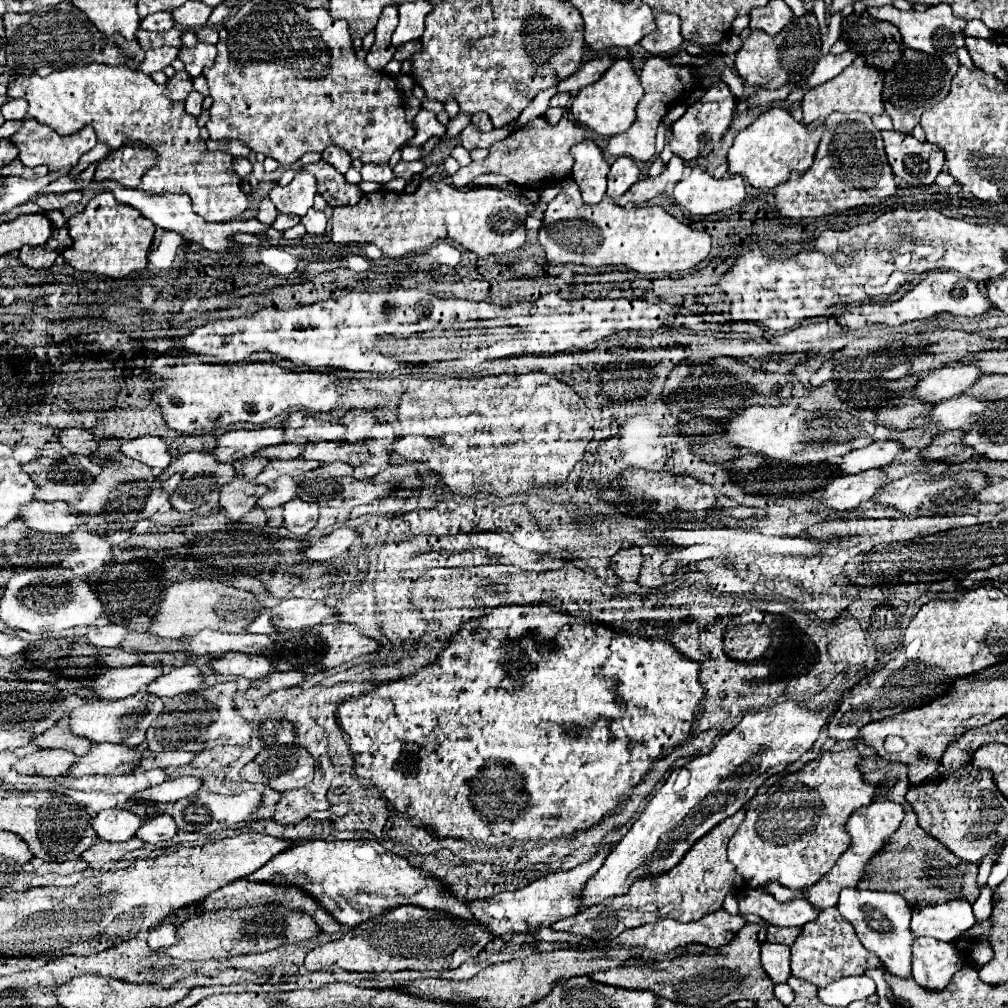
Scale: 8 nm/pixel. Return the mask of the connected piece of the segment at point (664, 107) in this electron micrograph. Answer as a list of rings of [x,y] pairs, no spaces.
[[[650,56],[640,70],[640,80],[644,86],[644,98],[642,104],[638,104],[638,116],[636,116],[636,124],[632,124],[630,130],[626,130],[624,134],[618,134],[614,138],[610,138],[606,152],[614,158],[620,156],[628,156],[636,162],[648,162],[652,160],[652,156],[656,154],[656,130],[660,120],[664,118],[664,114],[668,112],[670,106],[674,106],[676,102],[682,102],[686,92],[690,94],[698,82],[702,82],[704,78],[712,78],[718,72],[712,68],[696,68],[696,66],[686,66],[686,64],[672,64],[668,58],[662,56]]]

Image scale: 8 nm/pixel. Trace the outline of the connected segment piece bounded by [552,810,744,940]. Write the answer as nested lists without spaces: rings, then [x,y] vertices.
[[[744,810],[736,812],[732,818],[724,820],[722,824],[718,824],[718,828],[698,840],[698,844],[694,844],[694,848],[690,848],[690,852],[682,858],[682,864],[674,866],[670,872],[664,872],[664,876],[648,876],[646,880],[636,880],[626,896],[610,900],[610,904],[600,904],[598,908],[578,912],[576,916],[552,924],[552,928],[580,934],[592,940],[612,940],[624,930],[656,922],[658,918],[694,922],[706,914],[720,910],[728,894],[740,894],[744,890],[744,880],[734,870],[734,864],[730,864],[726,858],[726,844],[742,820]]]

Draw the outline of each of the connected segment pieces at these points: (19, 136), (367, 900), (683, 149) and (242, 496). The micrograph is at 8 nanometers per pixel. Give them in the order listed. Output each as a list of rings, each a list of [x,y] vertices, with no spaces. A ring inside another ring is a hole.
[[[28,118],[24,120],[24,124],[20,126],[20,130],[10,138],[14,142],[14,146],[20,150],[18,154],[18,160],[28,166],[28,168],[34,168],[34,166],[48,166],[52,172],[60,170],[60,168],[72,168],[78,164],[80,156],[86,154],[88,150],[92,150],[96,146],[96,134],[92,128],[82,128],[82,132],[76,132],[72,136],[60,136],[56,134],[52,128],[48,128],[46,124],[40,124],[38,120],[34,118]]]
[[[302,840],[286,848],[278,856],[274,856],[262,868],[252,872],[246,880],[302,888],[334,920],[348,926],[366,922],[368,918],[374,918],[402,904],[414,904],[426,910],[450,912],[454,916],[466,914],[464,902],[452,896],[444,896],[448,888],[444,888],[438,880],[420,874],[418,868],[412,868],[404,858],[388,852],[376,840],[344,840],[344,842]]]
[[[720,82],[720,84],[714,84],[712,88],[708,88],[706,94],[696,104],[692,104],[680,120],[676,120],[672,124],[672,136],[670,136],[672,154],[680,156],[682,160],[696,160],[700,156],[708,156],[712,152],[714,144],[718,140],[722,140],[722,136],[730,128],[734,110],[736,110],[736,98],[732,96],[730,88],[726,84]]]
[[[234,478],[232,482],[220,488],[218,504],[232,522],[238,522],[256,506],[258,498],[264,496],[266,492],[268,488],[262,484],[254,484],[244,478]]]

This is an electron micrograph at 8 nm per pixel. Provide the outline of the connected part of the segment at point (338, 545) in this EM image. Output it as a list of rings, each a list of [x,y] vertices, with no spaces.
[[[336,528],[332,534],[322,536],[318,543],[303,543],[304,554],[313,562],[323,563],[340,552],[346,552],[354,540],[356,532],[352,528]]]

